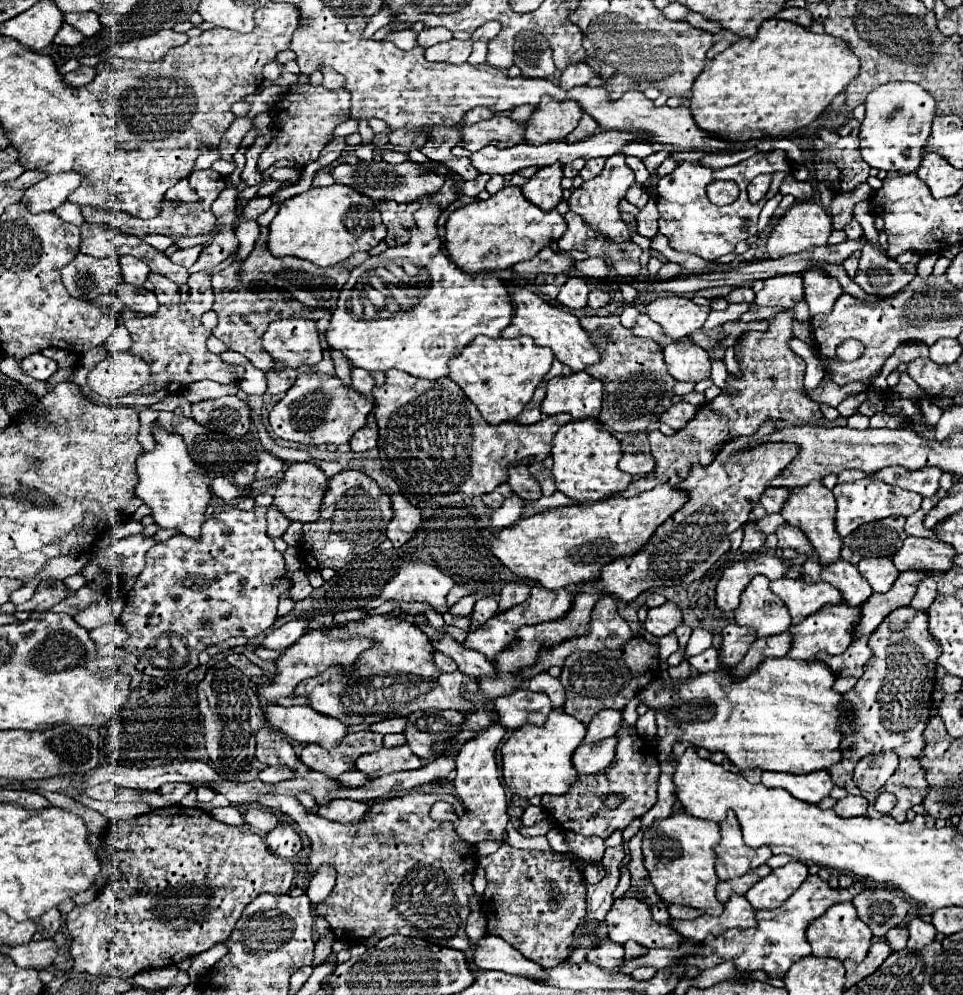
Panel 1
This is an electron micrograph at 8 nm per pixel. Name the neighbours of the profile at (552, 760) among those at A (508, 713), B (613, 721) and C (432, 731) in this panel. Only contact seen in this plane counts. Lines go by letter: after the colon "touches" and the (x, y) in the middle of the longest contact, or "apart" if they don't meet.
A: touches (533, 723)
B: touches (585, 734)
C: apart

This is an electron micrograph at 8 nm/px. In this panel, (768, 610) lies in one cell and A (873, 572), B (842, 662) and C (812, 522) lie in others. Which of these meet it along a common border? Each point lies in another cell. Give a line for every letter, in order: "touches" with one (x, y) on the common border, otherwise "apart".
A: apart
B: apart
C: apart

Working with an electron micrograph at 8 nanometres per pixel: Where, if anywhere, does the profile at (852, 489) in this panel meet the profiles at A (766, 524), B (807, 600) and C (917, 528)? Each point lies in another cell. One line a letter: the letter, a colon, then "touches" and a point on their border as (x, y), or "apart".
A: apart
B: apart
C: touches (913, 513)

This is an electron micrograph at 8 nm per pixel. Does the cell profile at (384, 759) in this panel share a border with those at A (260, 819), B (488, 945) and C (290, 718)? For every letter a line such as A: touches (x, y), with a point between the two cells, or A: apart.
A: apart
B: apart
C: apart

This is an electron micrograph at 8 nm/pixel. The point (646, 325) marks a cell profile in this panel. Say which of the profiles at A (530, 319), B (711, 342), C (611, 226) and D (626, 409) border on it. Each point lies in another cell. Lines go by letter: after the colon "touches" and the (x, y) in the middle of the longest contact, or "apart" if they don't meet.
A: apart
B: apart
C: apart
D: touches (645, 337)

